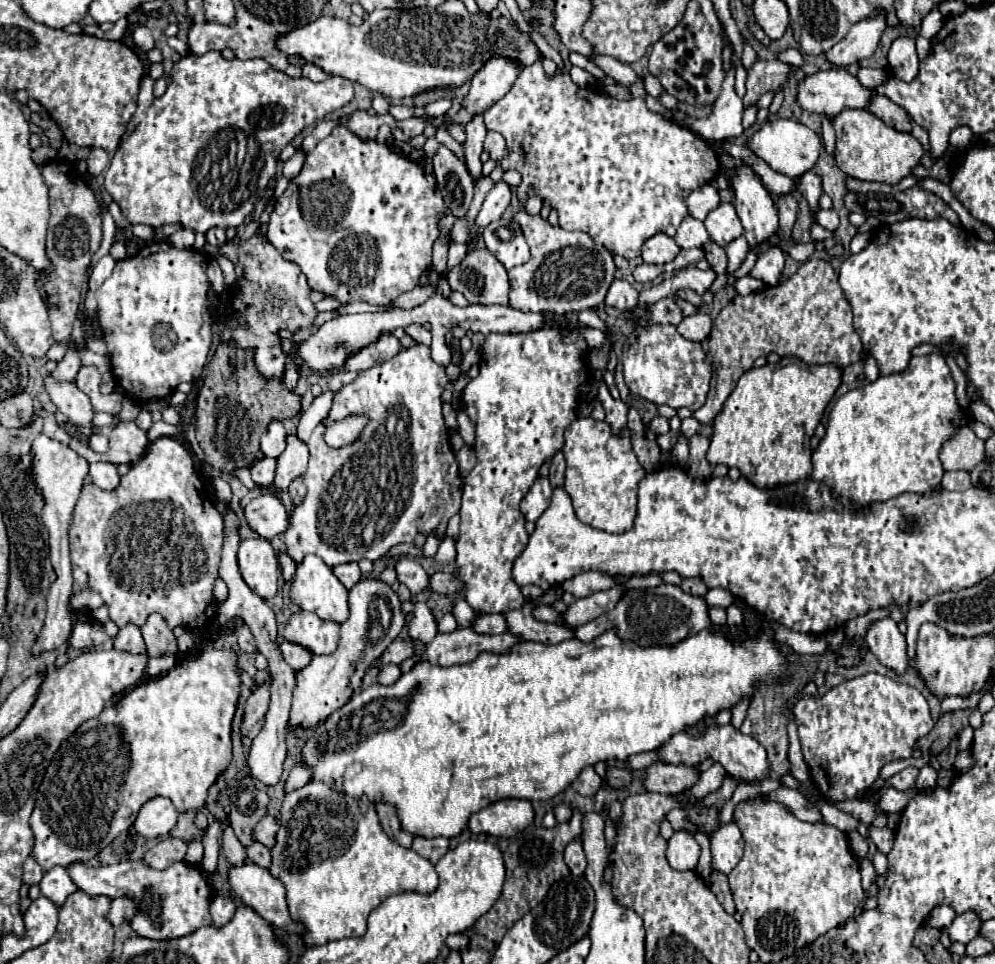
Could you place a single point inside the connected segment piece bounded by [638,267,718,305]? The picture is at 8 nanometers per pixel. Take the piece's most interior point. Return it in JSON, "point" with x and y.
{"point":[690,278]}

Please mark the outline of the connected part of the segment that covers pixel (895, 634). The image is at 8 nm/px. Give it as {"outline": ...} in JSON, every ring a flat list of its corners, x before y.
{"outline":[[880,619,870,625,866,631,866,645,868,649,880,659,882,665,894,669,896,673,904,673,908,667,908,655,906,655,906,639,898,631,896,621]]}

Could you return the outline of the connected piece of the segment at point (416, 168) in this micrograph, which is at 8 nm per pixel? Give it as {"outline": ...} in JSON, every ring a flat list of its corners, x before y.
{"outline":[[336,127,306,155,300,175,290,181,284,195,276,201,266,235,286,261,294,261,302,269,314,291,322,291,342,303,366,301,386,305,418,285,420,273,432,261,438,225,448,233,452,223,454,217,434,189,432,175,424,175,418,163,396,153,386,143,362,141,350,129]]}

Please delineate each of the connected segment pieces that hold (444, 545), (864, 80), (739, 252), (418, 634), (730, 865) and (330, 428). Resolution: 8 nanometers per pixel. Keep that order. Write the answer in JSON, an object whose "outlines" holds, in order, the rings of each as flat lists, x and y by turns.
{"outlines":[[[444,537,442,539,442,543,440,543,440,547,438,547,438,553,434,555,434,559,438,561,438,563,450,563,450,561,454,561,454,557,456,557,456,549,454,549,454,539,452,537]],[[860,67,858,73,856,73,856,79,862,83,862,87,870,87,870,89,874,89,880,83,884,83,886,77,888,77,888,73,882,71,882,69,866,69,866,67]],[[738,237,734,239,734,243,728,243,724,247,726,255,728,255,728,273,732,273,734,269,740,267,740,263,746,259,746,251,748,251,748,243,746,243,746,237]],[[416,603,414,607,414,619,410,623,410,639,414,641,422,641,424,645,430,643,434,639,434,635,438,633,436,631,436,621,432,617,432,613,428,611,428,607,424,603]],[[736,823,722,825,714,835,710,835,712,843,712,867,722,873,730,873,736,865,738,859,742,859,744,843,742,843,742,833]],[[348,415,342,421,332,421,332,419,322,419,320,423,326,427,324,431,324,439,326,445,332,449,338,447,346,447,350,443,354,443,354,439,358,439,358,435,362,435,366,423,370,419,366,419,366,415]]]}

